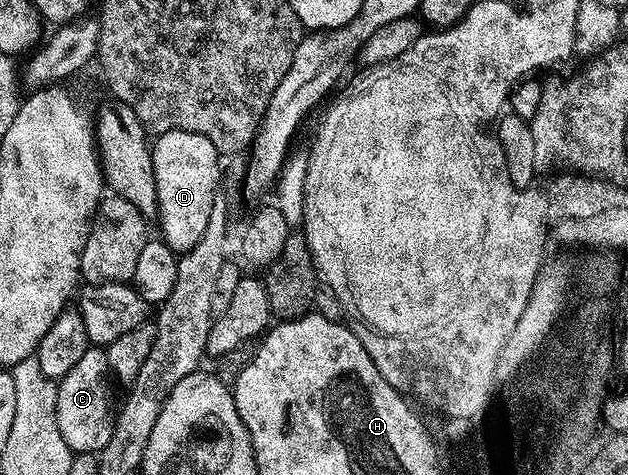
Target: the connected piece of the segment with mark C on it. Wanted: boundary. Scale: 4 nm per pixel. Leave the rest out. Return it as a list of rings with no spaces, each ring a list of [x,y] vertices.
[[[90,347],[87,351],[83,351],[79,363],[75,363],[75,367],[71,367],[71,371],[67,371],[67,375],[63,375],[60,381],[56,382],[57,402],[54,417],[63,443],[73,450],[74,454],[96,455],[103,447],[107,447],[107,439],[111,439],[115,420],[115,401],[113,405],[109,381],[111,382],[111,374],[104,348]]]

